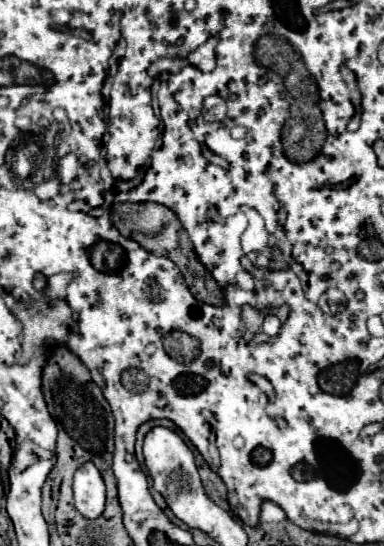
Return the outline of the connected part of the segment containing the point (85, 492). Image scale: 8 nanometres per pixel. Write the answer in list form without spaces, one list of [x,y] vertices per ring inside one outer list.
[[[87,462],[74,474],[73,487],[74,504],[76,510],[88,518],[100,518],[106,506],[106,486],[97,467],[93,462]]]

